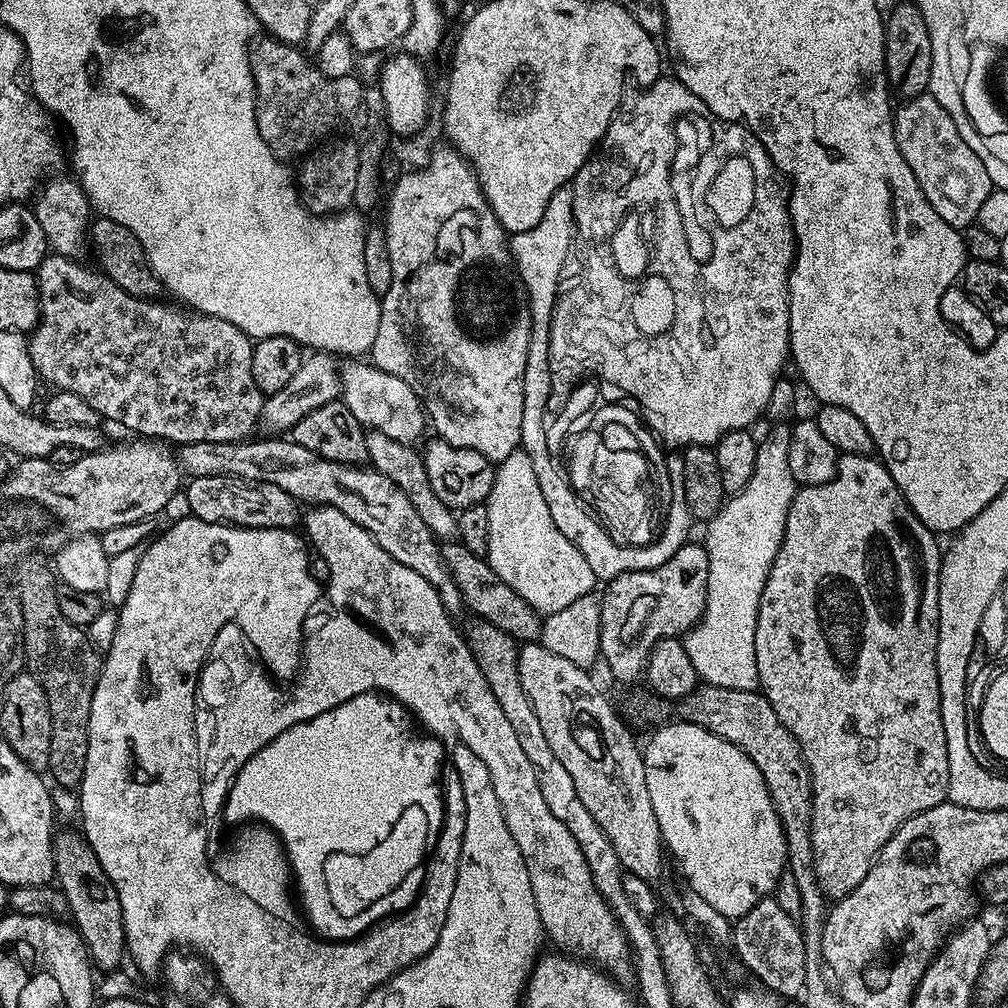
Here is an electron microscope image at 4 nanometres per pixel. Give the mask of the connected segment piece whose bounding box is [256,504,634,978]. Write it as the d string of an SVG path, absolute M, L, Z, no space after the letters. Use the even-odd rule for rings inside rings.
M325 504L309 507L303 513L302 528L303 524L313 550L324 559L324 564L328 567L326 587L330 592L330 606L336 607L338 616L316 616L316 620L308 620L308 628L320 628L322 624L322 628L328 632L312 640L307 673L303 674L299 687L294 688L296 696L292 696L286 706L280 704L278 710L272 711L272 716L260 716L260 724L256 724L256 728L264 728L264 740L269 740L281 728L292 724L292 721L316 715L316 712L332 707L332 704L352 696L353 692L360 692L360 689L370 688L373 684L380 690L390 691L393 696L405 700L409 713L424 723L424 728L428 731L425 733L444 742L448 742L451 736L460 735L459 743L474 750L474 754L486 762L486 770L490 770L494 794L498 794L498 802L502 806L502 818L506 818L506 826L510 826L510 838L518 842L520 857L530 874L534 902L538 906L547 939L553 940L560 947L557 949L561 953L583 958L613 977L621 978L627 972L629 975L634 964L630 959L626 934L616 920L612 907L604 901L602 894L598 894L590 866L586 866L586 858L582 858L582 850L578 850L578 842L574 842L570 830L566 830L566 826L562 826L562 822L550 814L550 806L546 806L538 786L536 767L522 751L518 734L514 734L514 726L510 726L502 706L498 706L498 698L494 698L494 690L490 690L467 639L461 629L459 632L452 625L452 620L448 617L451 616L449 609L440 601L440 594L430 586L430 582L426 582L426 578L414 574L414 570L390 558L390 554L378 546L376 539L356 522L350 522L342 510L334 510ZM339 624L350 627L350 630L336 640L333 629Z

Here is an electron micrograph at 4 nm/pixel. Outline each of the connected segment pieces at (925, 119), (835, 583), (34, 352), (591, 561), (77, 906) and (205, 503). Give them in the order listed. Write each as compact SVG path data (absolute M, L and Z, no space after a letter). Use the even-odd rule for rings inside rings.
M921 94L903 101L904 105L895 109L892 117L892 129L898 150L910 166L922 194L930 202L930 206L950 226L961 230L976 224L978 210L982 210L982 202L994 191L994 176L988 173L989 165L963 142L958 134L958 126L954 126L954 118L942 110L942 106L930 94Z
M868 454L841 455L836 461L836 473L834 478L830 478L830 482L801 487L797 491L796 497L792 500L792 505L786 518L786 530L784 531L782 544L774 558L774 562L770 566L770 574L766 578L766 584L762 590L762 598L760 599L756 618L756 629L754 630L754 654L758 662L758 678L760 679L759 691L764 693L765 698L770 702L770 706L774 706L774 714L778 714L778 722L782 722L782 726L786 726L790 730L790 734L796 740L796 745L800 747L800 753L804 755L804 765L808 767L808 779L812 781L812 871L816 873L816 883L820 885L821 892L824 893L825 897L831 898L833 901L838 901L843 896L849 896L858 886L858 882L862 882L862 878L866 878L866 874L876 863L876 856L886 846L886 842L890 842L890 838L898 830L898 826L902 826L902 822L906 822L911 816L918 814L922 810L930 810L930 806L938 806L949 799L948 766L950 761L946 758L946 738L948 736L942 734L940 699L934 686L924 688L924 684L928 683L929 685L936 677L936 654L928 653L927 645L923 644L924 639L919 638L918 634L915 633L915 620L912 612L900 612L900 537L899 532L896 530L896 518L892 514L892 510L894 510L894 502L892 500L896 500L896 495L898 495L898 498L904 498L904 495L900 493L898 486L890 478L890 474L880 463L879 459L873 458ZM884 540L886 540L886 544L890 546L890 552L892 552L892 560L890 562L886 562L886 558L884 558Z
M48 254L41 261L39 268L34 272L36 278L36 293L40 295L40 323L32 329L28 340L28 353L30 362L34 366L37 377L44 380L56 390L73 392L78 394L90 406L94 406L96 413L105 421L113 420L124 428L129 428L132 434L140 438L151 438L157 442L167 442L172 446L193 444L194 442L232 442L234 444L245 441L253 435L251 433L258 428L263 414L265 393L258 390L254 382L254 370L252 369L252 349L254 341L246 335L238 326L226 322L222 318L213 316L201 316L192 310L181 310L179 307L171 308L168 304L155 304L152 298L132 296L126 290L122 290L108 276L99 270L91 272L80 265L79 259L70 256L57 256Z
M665 455L664 470L668 474L670 499L666 504L666 515L663 517L662 527L659 529L658 535L649 544L643 544L638 548L628 548L625 544L614 542L614 538L591 511L585 516L555 516L553 519L554 526L578 548L582 558L586 558L586 563L596 575L597 581L607 582L613 580L615 576L621 576L627 572L654 570L665 564L670 558L674 558L676 551L682 545L689 543L688 531L694 527L694 521L688 512L686 498L684 497L681 457L679 455Z
M57 831L54 836L55 883L68 903L71 923L84 941L88 959L97 969L112 972L126 960L122 906L118 902L116 888L102 870L91 846L84 841L79 831Z
M193 476L187 481L186 492L187 488L187 511L202 522L230 524L238 528L295 529L302 516L295 498L286 490L278 490L278 486L252 484L233 476Z

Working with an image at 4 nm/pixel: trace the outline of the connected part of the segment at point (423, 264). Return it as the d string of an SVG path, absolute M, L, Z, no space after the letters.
M443 146L433 155L427 157L428 164L424 172L409 176L396 189L393 196L392 213L389 226L384 231L390 247L390 265L393 271L393 282L380 301L381 318L378 334L370 351L370 363L378 370L385 371L397 378L402 378L423 404L425 413L430 417L430 424L436 427L435 435L459 448L474 450L487 460L499 462L510 458L510 454L521 447L522 434L522 398L524 397L524 375L526 374L526 354L530 350L532 319L528 305L528 292L524 289L522 278L516 273L516 262L512 258L511 247L506 243L506 233L493 214L491 206L480 189L472 165L451 146Z

